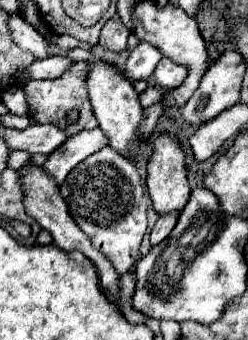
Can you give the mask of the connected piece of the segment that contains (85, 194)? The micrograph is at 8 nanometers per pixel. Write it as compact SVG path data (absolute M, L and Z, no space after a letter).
M104 146L80 162L72 174L68 174L60 186L60 194L68 204L68 212L74 222L80 226L80 230L84 230L84 234L88 234L88 238L92 238L92 244L100 248L104 256L108 256L114 270L118 274L130 272L138 262L140 242L148 228L148 200L136 166L132 166L124 156L116 154L110 146Z

